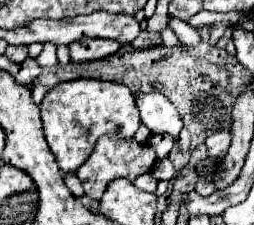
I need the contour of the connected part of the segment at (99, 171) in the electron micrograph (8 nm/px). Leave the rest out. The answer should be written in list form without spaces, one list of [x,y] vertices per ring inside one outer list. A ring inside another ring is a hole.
[[[104,136],[96,142],[96,148],[94,152],[90,154],[90,158],[78,168],[78,178],[82,180],[82,186],[84,186],[84,192],[88,198],[92,200],[100,200],[102,198],[102,192],[106,190],[106,184],[114,178],[128,178],[130,182],[144,174],[144,172],[150,172],[152,166],[156,162],[156,154],[148,148],[148,144],[138,144],[136,140],[132,138],[118,138],[118,136]]]

